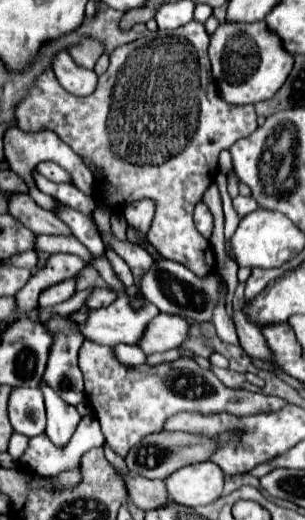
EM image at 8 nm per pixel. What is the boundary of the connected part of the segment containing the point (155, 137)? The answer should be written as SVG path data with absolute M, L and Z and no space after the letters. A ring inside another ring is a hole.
M190 21L184 27L172 31L156 31L154 37L140 37L134 43L114 49L110 57L108 71L100 75L98 87L88 97L74 97L64 91L54 77L54 71L46 71L16 109L18 129L24 133L52 131L64 143L68 143L74 153L92 169L100 171L94 187L96 201L114 201L126 191L126 207L134 201L152 199L156 203L154 221L146 233L148 241L154 245L160 257L174 259L186 265L194 275L206 277L212 273L214 251L192 221L194 205L202 201L204 191L210 187L212 177L218 173L218 155L242 137L248 137L258 127L254 105L230 105L222 101L214 77L210 77L208 43L210 35L202 23Z

